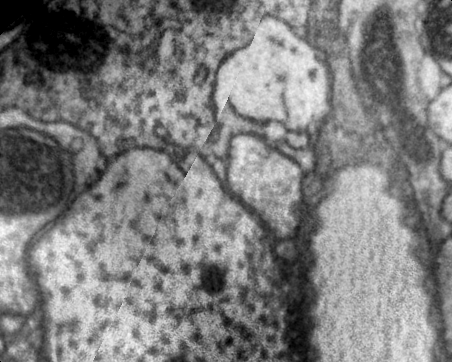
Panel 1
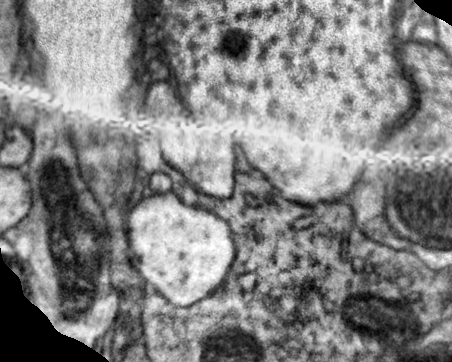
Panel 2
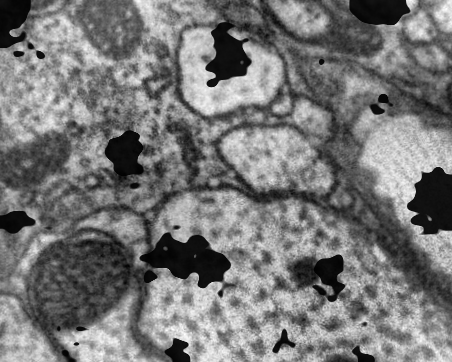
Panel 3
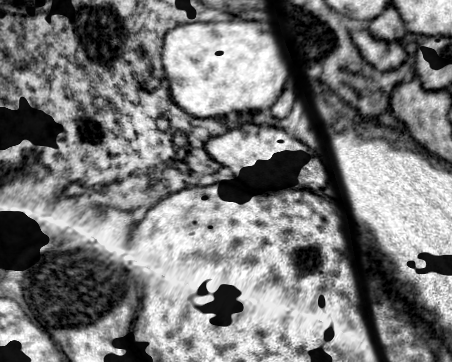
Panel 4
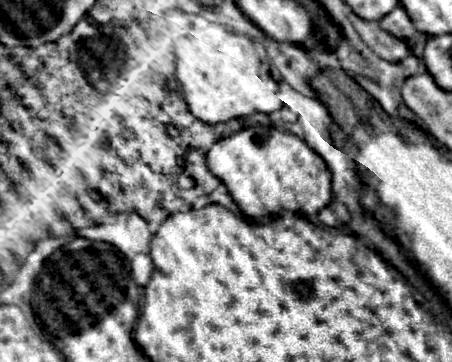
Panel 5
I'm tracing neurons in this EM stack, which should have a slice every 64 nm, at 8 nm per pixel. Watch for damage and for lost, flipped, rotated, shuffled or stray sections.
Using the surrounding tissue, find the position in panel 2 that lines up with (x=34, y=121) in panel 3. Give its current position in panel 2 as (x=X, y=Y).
(x=356, y=345)

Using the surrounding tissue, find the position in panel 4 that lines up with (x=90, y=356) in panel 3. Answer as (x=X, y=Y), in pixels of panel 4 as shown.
(x=87, y=361)

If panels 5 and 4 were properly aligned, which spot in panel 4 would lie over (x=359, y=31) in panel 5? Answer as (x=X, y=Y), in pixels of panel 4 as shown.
(x=350, y=36)

